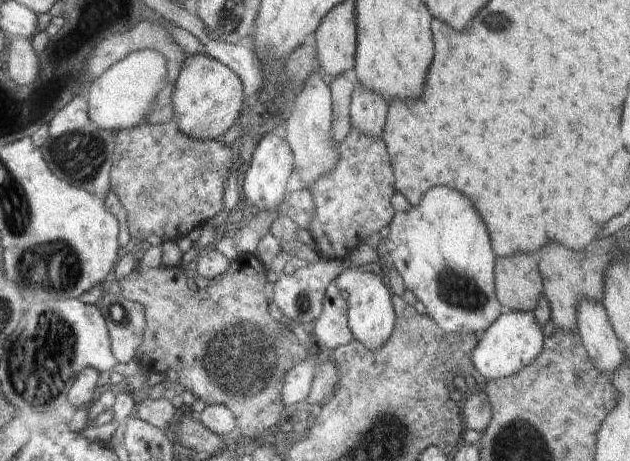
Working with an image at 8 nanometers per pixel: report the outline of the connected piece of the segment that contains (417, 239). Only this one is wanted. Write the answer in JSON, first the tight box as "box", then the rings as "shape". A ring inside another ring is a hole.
{"box":[382,187,503,335],"shape":[[[432,187],[426,195],[422,195],[422,199],[416,207],[411,207],[407,212],[395,212],[389,226],[390,233],[388,233],[386,239],[383,239],[384,242],[382,244],[384,256],[388,259],[389,263],[396,268],[396,271],[398,271],[404,280],[406,289],[410,289],[410,291],[416,295],[418,301],[426,307],[426,313],[438,324],[440,329],[443,329],[446,333],[474,333],[481,335],[498,319],[498,316],[503,311],[501,310],[500,302],[495,293],[494,270],[496,255],[494,251],[492,251],[492,247],[490,247],[490,237],[488,237],[488,231],[486,231],[484,221],[480,219],[478,211],[472,207],[472,203],[470,203],[462,193],[458,193],[458,191],[454,191],[454,189],[448,189],[448,187]]]}

